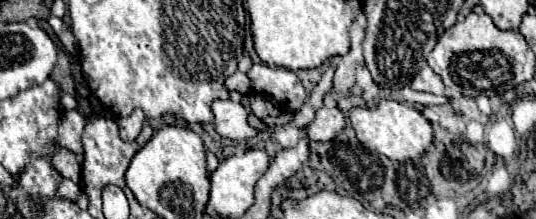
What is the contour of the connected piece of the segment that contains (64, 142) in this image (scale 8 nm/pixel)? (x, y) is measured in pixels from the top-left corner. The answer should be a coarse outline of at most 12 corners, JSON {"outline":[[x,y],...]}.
{"outline":[[63,114],[55,138],[57,148],[81,154],[81,132],[87,116]]}

